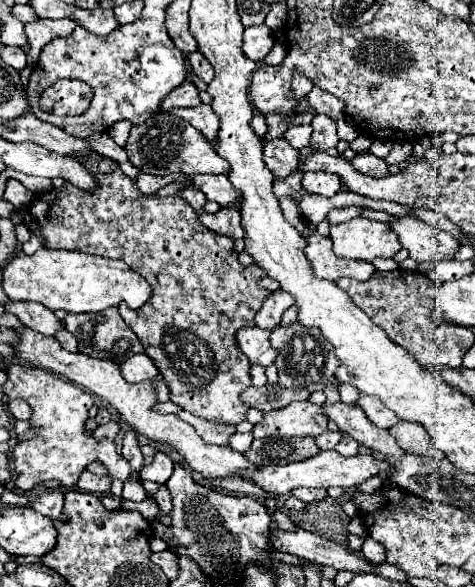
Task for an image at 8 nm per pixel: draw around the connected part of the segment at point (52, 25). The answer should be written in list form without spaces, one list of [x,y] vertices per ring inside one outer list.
[[[35,20],[25,24],[25,34],[31,44],[31,52],[27,54],[27,66],[35,66],[37,58],[45,44],[55,38],[67,38],[73,34],[77,24],[73,20]]]

